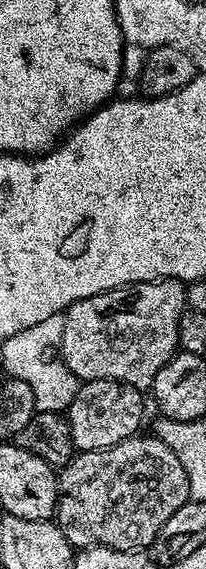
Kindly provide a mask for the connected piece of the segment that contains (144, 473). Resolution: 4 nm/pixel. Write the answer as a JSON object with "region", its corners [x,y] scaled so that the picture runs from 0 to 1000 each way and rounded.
{"region":[[[670,761],[519,789],[374,793],[277,837],[267,917],[359,965],[534,961],[563,968],[738,963],[772,930],[830,902],[922,882],[908,824],[801,777],[738,761]]]}

